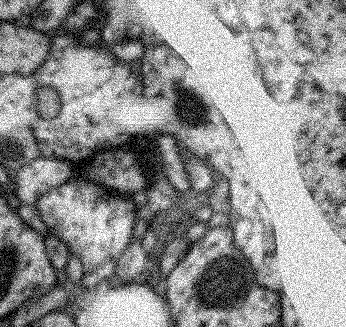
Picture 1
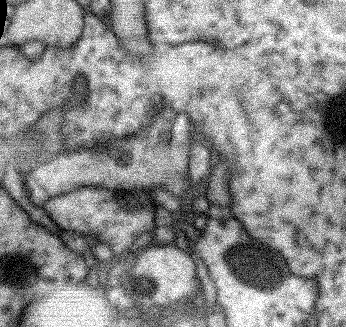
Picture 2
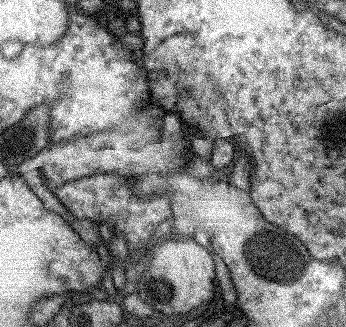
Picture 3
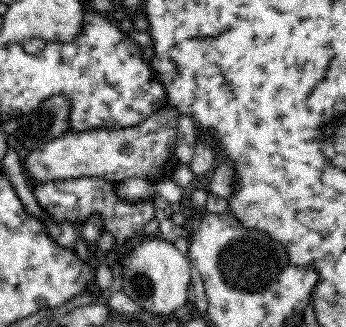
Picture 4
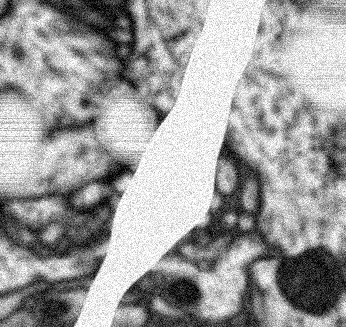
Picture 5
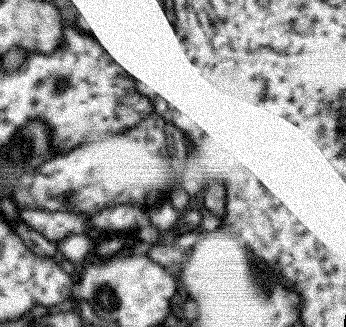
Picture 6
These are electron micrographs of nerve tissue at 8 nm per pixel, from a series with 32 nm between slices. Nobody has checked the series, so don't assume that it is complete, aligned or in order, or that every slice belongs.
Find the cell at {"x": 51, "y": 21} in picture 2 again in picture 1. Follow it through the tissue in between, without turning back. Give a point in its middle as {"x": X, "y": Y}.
{"x": 9, "y": 50}

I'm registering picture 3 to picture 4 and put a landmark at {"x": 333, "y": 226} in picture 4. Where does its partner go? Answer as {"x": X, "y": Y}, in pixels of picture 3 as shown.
{"x": 342, "y": 226}

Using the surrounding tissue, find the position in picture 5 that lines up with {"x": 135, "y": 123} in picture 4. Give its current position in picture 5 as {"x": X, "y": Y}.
{"x": 93, "y": 120}

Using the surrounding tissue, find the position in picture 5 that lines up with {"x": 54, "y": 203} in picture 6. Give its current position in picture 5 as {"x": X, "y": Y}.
{"x": 39, "y": 190}

